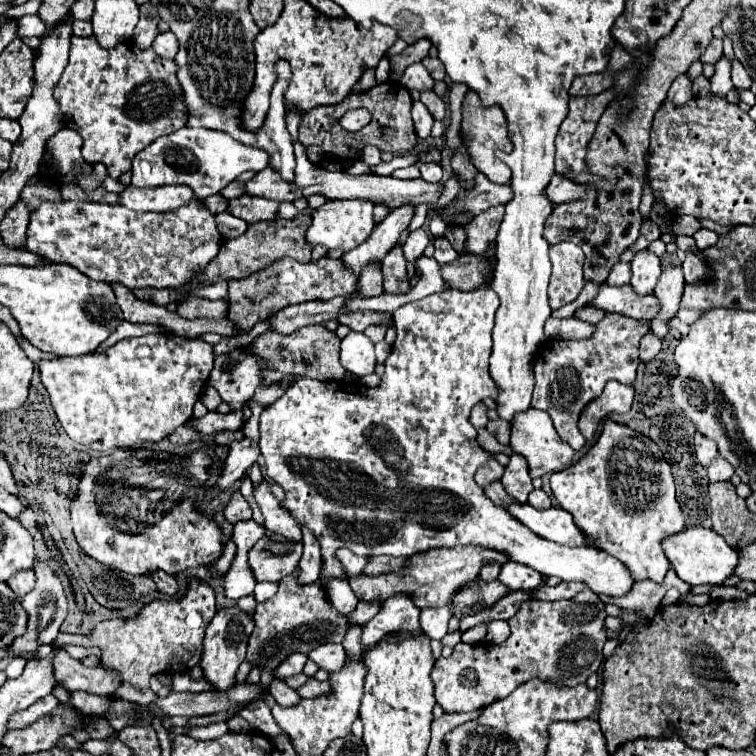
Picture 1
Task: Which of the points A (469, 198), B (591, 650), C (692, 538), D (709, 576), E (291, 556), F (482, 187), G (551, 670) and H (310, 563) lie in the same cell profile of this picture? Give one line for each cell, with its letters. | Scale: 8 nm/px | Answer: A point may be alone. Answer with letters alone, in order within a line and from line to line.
A F
B G
C D
E
H

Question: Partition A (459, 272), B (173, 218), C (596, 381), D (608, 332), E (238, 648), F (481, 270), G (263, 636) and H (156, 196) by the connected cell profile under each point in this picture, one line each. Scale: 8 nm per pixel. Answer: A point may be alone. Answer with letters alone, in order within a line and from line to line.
A F
B
C D
E
G
H

